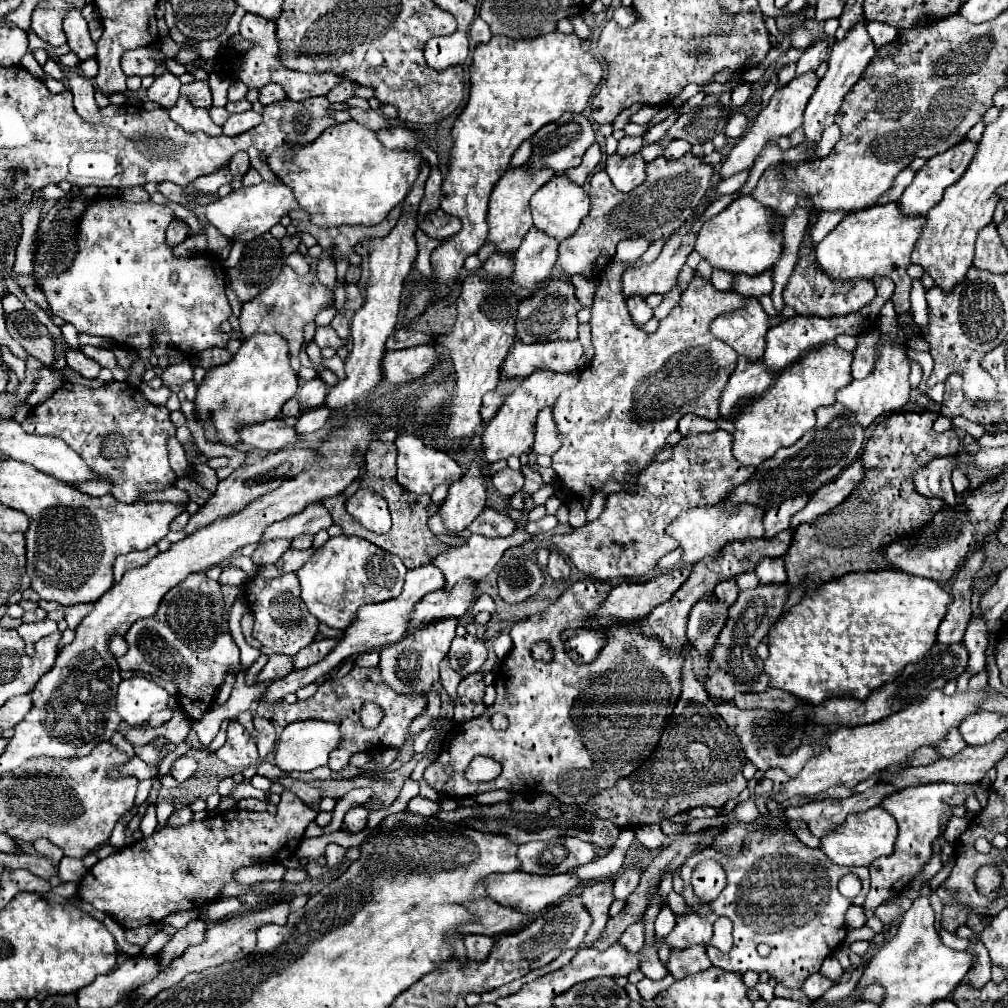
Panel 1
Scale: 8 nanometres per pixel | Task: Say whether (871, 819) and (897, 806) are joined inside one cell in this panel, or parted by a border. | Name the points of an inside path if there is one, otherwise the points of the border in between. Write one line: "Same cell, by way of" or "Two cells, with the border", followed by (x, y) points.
Two cells, with the border (868, 867), (878, 858), (891, 856), (894, 853), (894, 846), (898, 839), (896, 819), (891, 814), (888, 814), (881, 805)

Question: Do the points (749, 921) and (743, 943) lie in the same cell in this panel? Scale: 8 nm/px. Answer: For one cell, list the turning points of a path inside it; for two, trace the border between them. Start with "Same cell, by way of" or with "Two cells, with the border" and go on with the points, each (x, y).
Same cell, by way of (751, 928), (744, 943)

